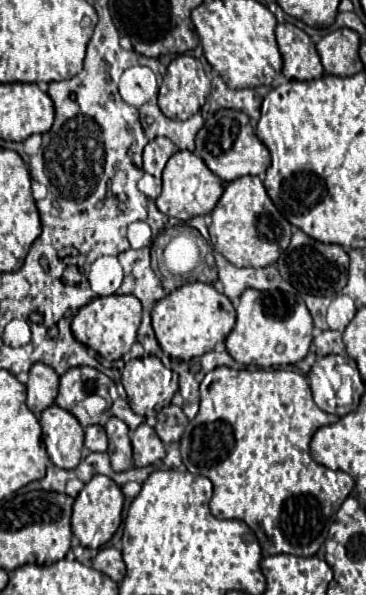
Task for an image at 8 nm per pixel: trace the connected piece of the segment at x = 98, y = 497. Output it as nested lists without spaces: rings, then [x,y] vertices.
[[[103,474],[93,476],[91,482],[87,482],[85,488],[79,492],[79,496],[75,498],[75,504],[73,504],[71,526],[73,526],[73,534],[79,538],[81,546],[99,548],[105,542],[109,542],[121,524],[121,510],[123,510],[121,488],[109,476],[103,476]]]

